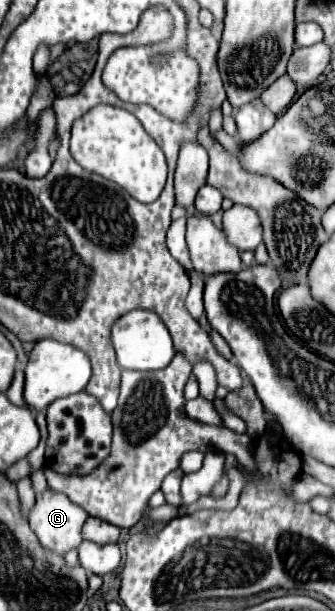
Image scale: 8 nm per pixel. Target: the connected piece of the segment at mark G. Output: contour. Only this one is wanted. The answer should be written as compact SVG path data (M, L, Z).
M46 489L36 495L28 519L40 543L64 555L82 543L80 529L88 519L88 513L80 505L74 505L64 493Z

